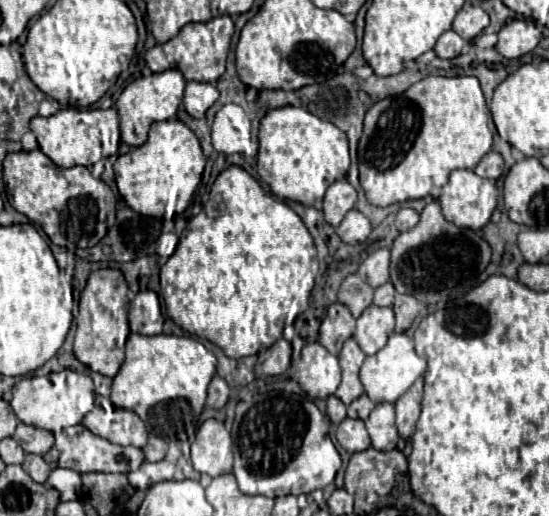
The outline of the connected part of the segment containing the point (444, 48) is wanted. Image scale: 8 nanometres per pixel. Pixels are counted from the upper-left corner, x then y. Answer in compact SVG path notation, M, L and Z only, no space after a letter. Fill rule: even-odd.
M448 30L438 38L434 52L438 58L448 60L448 58L456 58L464 50L464 46L466 46L466 40L462 36L458 36L454 30Z

